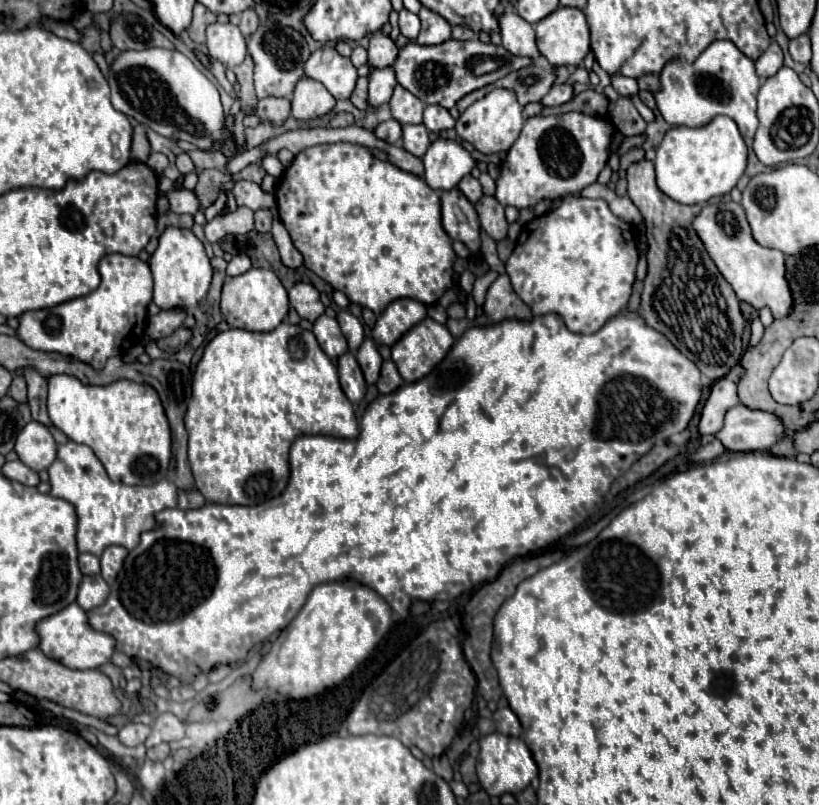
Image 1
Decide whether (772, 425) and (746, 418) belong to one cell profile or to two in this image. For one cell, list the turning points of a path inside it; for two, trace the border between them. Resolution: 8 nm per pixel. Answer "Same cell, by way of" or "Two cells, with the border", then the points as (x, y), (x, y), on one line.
Same cell, by way of (759, 417)

